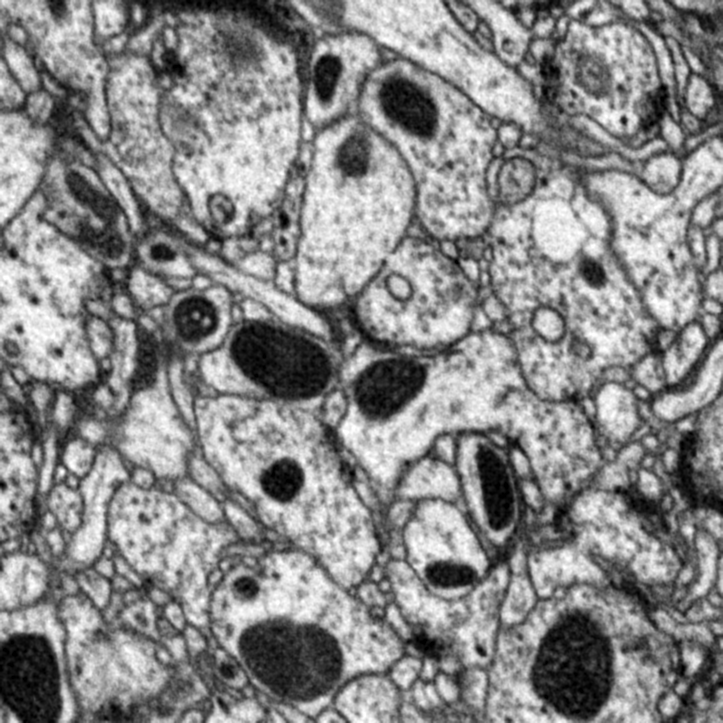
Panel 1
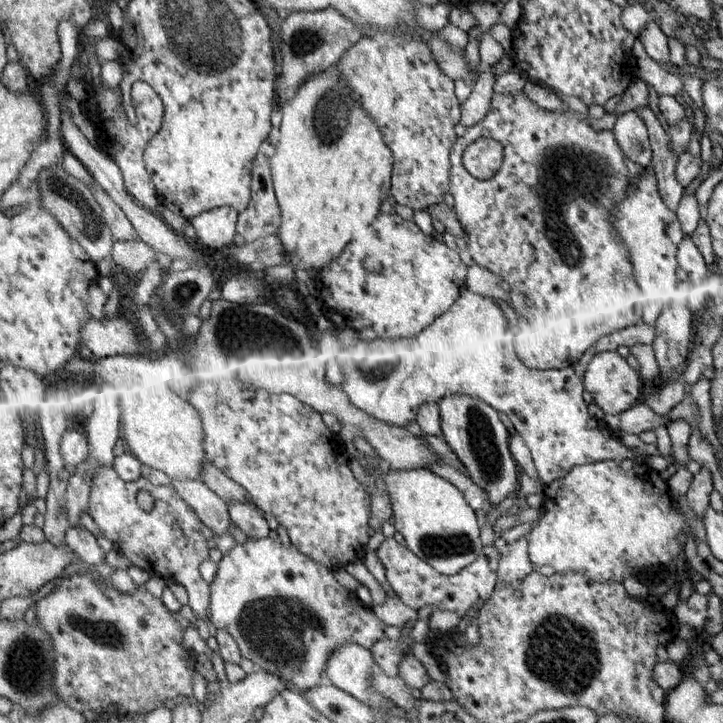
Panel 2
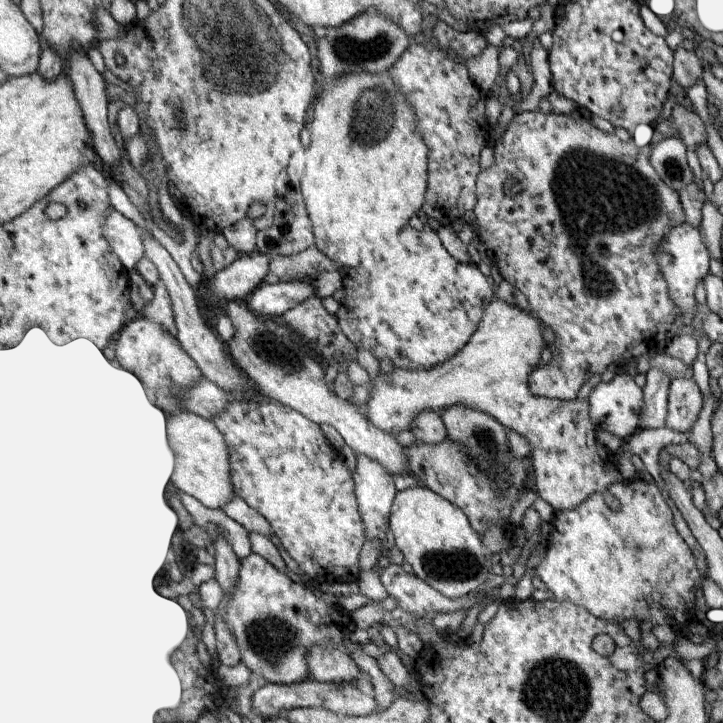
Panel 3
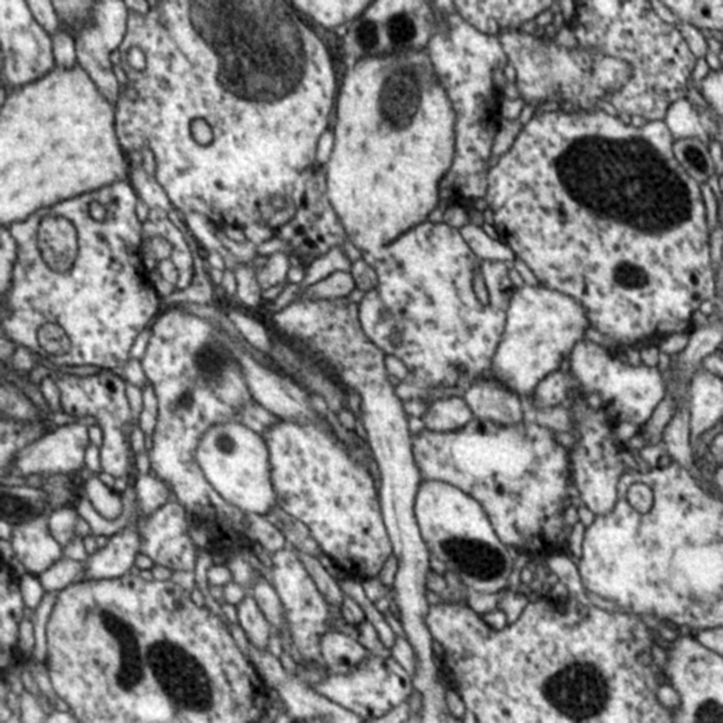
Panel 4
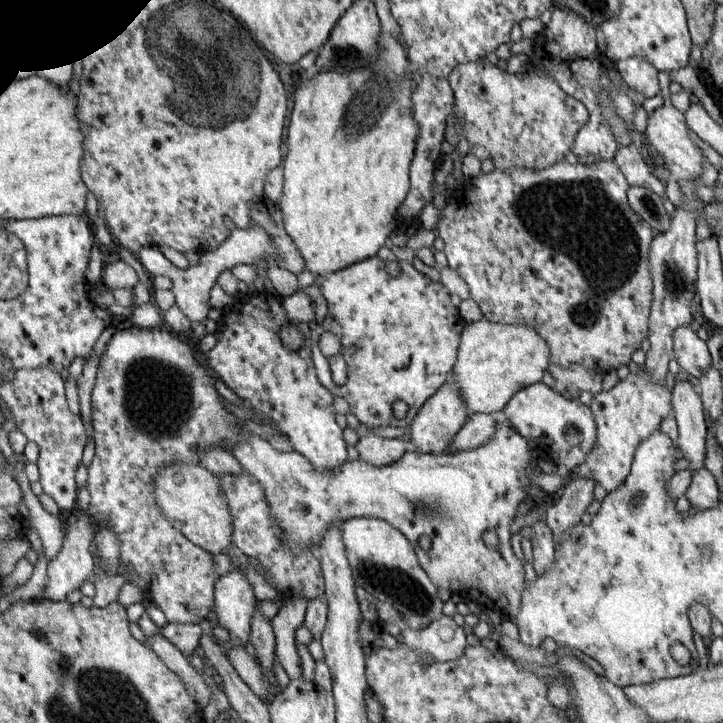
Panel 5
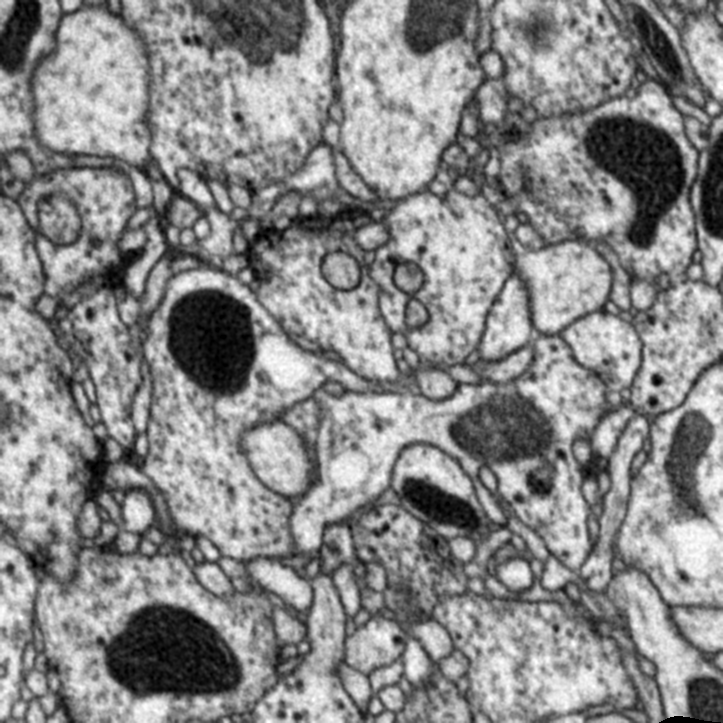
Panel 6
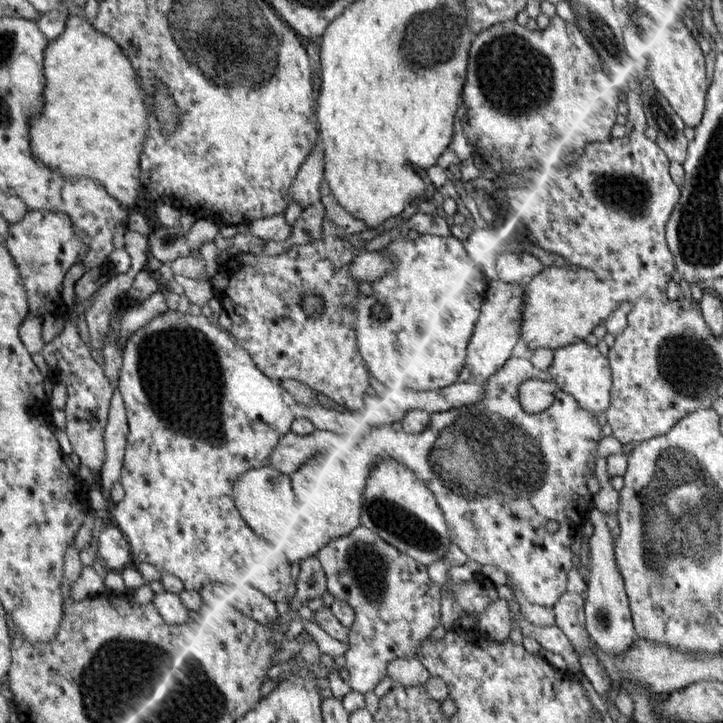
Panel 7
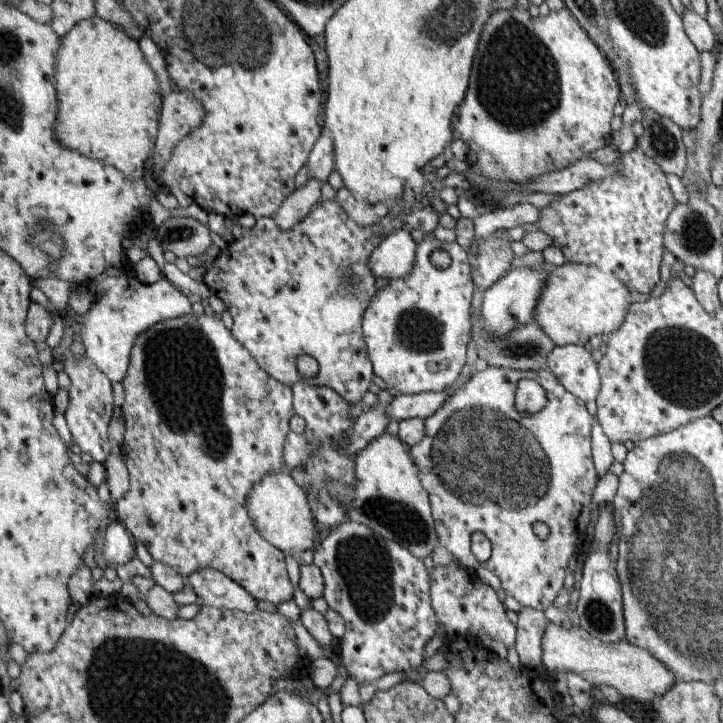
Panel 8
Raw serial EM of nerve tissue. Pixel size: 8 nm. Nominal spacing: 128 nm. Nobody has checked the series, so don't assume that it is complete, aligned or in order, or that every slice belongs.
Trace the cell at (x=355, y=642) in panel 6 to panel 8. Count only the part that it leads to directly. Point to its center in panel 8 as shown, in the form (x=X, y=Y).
(x=382, y=591)

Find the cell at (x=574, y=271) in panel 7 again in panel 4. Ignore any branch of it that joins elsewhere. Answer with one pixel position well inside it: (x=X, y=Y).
(x=543, y=326)

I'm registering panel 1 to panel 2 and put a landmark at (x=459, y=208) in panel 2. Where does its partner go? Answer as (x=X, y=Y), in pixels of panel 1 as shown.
(x=486, y=231)

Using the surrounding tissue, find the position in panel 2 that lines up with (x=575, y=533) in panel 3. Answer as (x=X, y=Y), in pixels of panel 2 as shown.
(x=569, y=505)

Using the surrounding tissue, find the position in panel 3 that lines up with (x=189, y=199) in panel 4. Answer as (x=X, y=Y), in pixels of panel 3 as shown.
(x=169, y=197)

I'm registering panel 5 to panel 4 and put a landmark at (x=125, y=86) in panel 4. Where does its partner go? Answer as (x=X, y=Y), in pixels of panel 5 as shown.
(x=80, y=110)

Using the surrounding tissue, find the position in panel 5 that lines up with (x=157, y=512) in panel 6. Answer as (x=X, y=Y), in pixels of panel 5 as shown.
(x=95, y=571)

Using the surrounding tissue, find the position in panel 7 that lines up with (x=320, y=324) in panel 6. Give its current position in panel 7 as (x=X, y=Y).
(x=293, y=361)

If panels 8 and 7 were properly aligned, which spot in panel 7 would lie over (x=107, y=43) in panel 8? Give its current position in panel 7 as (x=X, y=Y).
(x=104, y=46)

